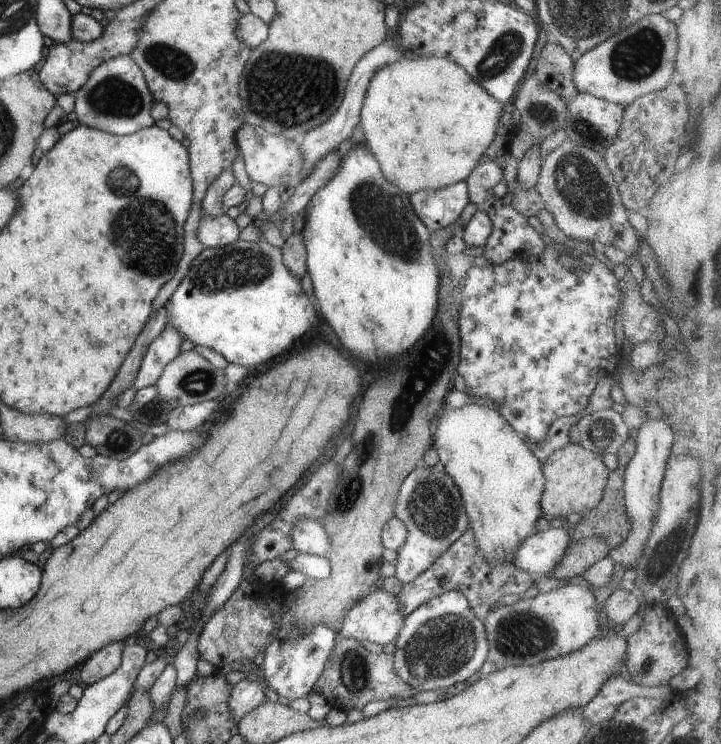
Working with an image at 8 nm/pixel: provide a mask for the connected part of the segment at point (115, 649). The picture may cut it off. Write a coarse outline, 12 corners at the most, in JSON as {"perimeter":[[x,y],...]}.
{"perimeter":[[113,641],[79,665],[81,682],[105,678],[122,661],[123,642]]}

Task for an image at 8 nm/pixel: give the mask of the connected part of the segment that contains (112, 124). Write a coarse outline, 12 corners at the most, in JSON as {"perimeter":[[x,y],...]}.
{"perimeter":[[129,55],[104,60],[73,93],[79,125],[128,135],[154,125]]}

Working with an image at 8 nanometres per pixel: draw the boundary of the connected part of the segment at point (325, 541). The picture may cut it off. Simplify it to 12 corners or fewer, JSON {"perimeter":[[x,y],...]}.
{"perimeter":[[297,518],[289,530],[291,548],[325,558],[329,536],[311,518]]}

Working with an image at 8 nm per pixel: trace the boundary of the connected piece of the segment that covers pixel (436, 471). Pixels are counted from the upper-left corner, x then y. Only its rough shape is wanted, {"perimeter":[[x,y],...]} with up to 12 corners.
{"perimeter":[[439,462],[417,464],[393,504],[407,530],[394,577],[408,583],[468,527]]}

